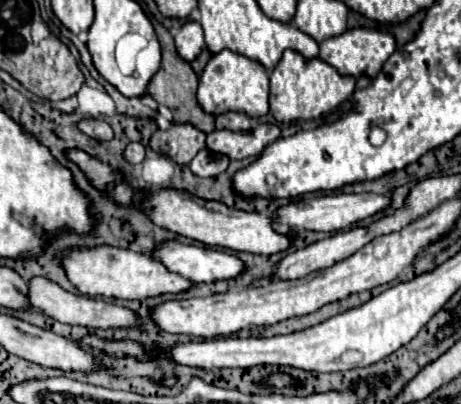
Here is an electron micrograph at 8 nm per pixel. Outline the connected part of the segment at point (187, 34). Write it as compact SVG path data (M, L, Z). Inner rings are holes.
M186 21L174 39L176 39L176 51L180 51L184 59L192 61L204 47L202 25L198 21Z

